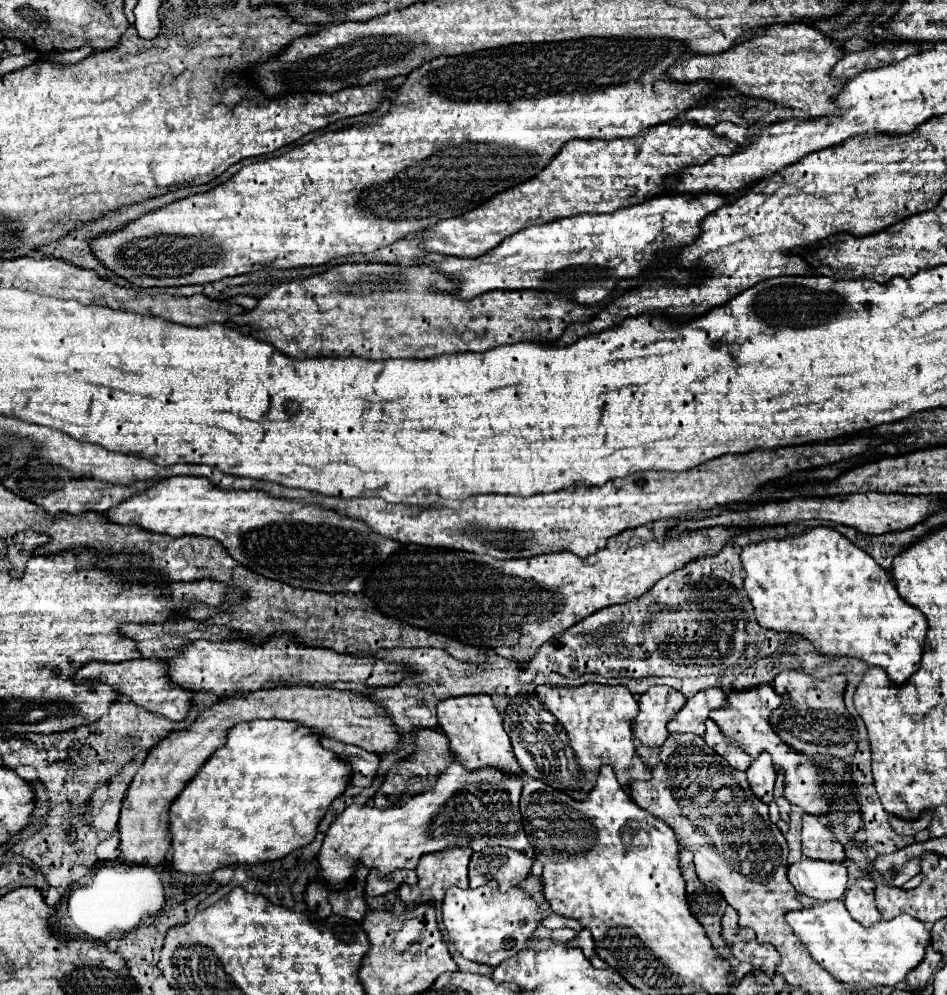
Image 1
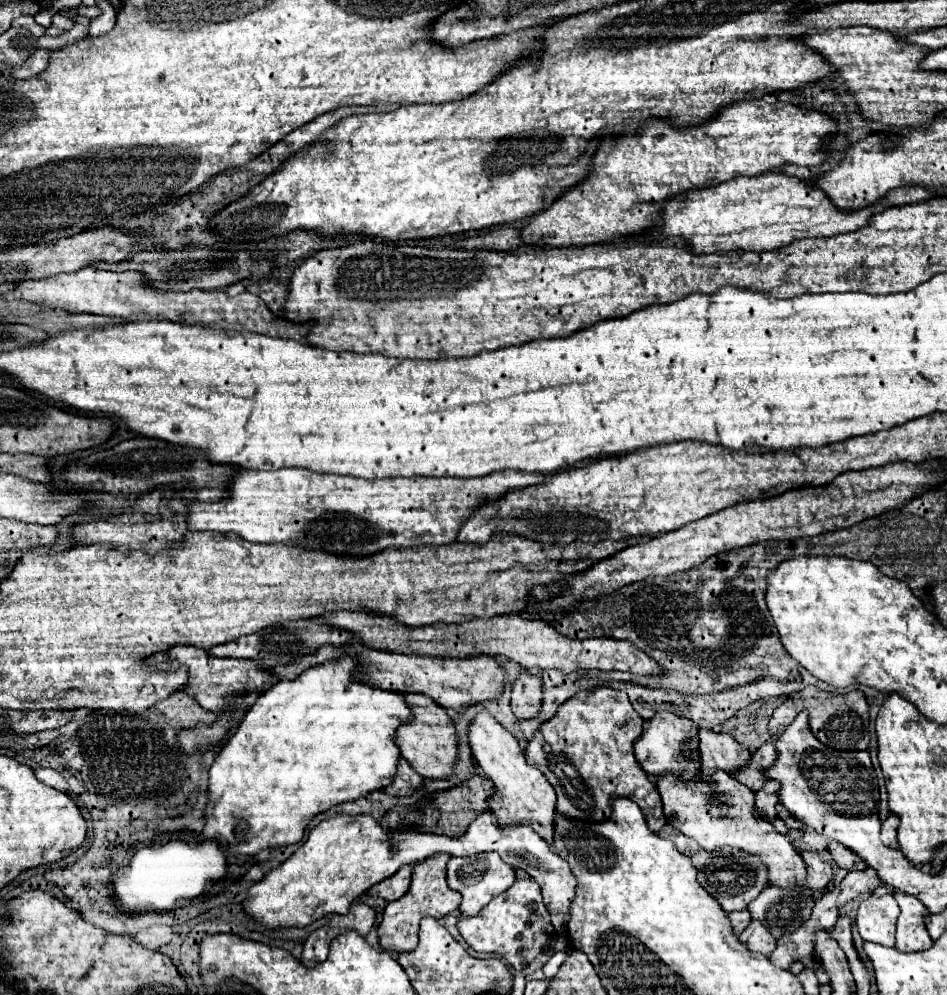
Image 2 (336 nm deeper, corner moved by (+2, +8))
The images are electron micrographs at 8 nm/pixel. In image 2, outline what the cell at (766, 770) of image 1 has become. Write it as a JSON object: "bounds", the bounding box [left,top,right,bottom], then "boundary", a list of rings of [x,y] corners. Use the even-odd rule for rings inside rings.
{"bounds":[756,780,780,822],"boundary":[[[768,780],[764,784],[764,788],[760,792],[756,792],[756,808],[758,808],[760,816],[768,822],[776,820],[776,804],[780,802],[778,790],[780,790],[780,786],[776,784],[776,780]]]}

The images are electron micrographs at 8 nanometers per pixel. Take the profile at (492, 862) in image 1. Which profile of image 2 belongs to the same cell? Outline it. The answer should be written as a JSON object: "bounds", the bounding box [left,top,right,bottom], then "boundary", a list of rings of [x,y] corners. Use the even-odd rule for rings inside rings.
{"bounds":[446,852,516,916],"boundary":[[[496,852],[476,854],[476,856],[466,856],[466,858],[450,858],[446,866],[446,876],[448,876],[448,886],[462,894],[462,902],[458,908],[460,916],[474,916],[492,898],[500,896],[500,892],[506,892],[506,888],[510,888],[516,880],[512,866],[508,866]]]}

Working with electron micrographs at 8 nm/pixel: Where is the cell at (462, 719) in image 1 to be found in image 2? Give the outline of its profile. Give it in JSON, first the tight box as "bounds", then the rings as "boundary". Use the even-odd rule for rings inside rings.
{"bounds":[470,710,556,846],"boundary":[[[482,710],[474,722],[470,724],[470,746],[474,752],[474,758],[482,772],[494,782],[498,794],[492,796],[492,812],[500,826],[532,826],[546,842],[552,846],[552,824],[556,816],[556,792],[548,784],[546,776],[526,762],[524,750],[520,748],[518,740],[502,728],[486,710]]]}

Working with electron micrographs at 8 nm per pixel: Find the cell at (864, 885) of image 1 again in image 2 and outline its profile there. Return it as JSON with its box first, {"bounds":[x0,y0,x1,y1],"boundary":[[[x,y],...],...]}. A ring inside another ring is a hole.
{"bounds":[856,894,900,946],"boundary":[[[886,894],[882,898],[866,898],[856,916],[856,926],[860,930],[862,940],[894,946],[894,932],[896,932],[896,920],[900,916],[900,906],[896,904],[892,894]]]}

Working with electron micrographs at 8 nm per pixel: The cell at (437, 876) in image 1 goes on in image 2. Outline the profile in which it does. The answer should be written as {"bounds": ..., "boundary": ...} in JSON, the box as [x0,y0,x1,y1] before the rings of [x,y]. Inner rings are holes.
{"bounds":[378,854,460,954],"boundary":[[[434,854],[420,864],[414,864],[410,890],[400,900],[394,900],[384,908],[384,920],[378,926],[380,948],[384,952],[398,952],[398,954],[412,952],[418,944],[418,926],[420,926],[422,918],[426,918],[426,916],[444,918],[458,910],[460,896],[458,896],[458,892],[450,890],[446,884],[446,862],[448,860],[450,860],[448,854]]]}

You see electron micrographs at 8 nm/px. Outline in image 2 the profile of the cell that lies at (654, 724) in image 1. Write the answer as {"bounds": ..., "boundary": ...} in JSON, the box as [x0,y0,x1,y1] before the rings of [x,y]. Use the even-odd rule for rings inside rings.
{"bounds":[634,712,702,782],"boundary":[[[658,712],[648,722],[648,728],[638,738],[638,742],[634,744],[634,754],[636,754],[636,760],[640,762],[642,770],[652,778],[672,774],[682,782],[694,782],[694,780],[700,780],[700,774],[702,774],[698,744],[700,744],[698,728],[694,726],[692,720],[684,720],[680,716],[674,716],[672,712]]]}

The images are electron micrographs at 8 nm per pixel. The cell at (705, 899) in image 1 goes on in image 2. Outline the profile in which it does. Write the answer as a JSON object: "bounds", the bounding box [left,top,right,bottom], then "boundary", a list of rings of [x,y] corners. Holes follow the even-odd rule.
{"bounds":[670,830,768,914],"boundary":[[[674,830],[670,834],[672,834],[672,842],[676,844],[676,848],[682,854],[690,856],[692,864],[696,866],[700,886],[712,898],[718,900],[718,904],[724,908],[726,914],[746,908],[768,886],[768,868],[764,868],[764,864],[762,864],[762,860],[758,856],[752,856],[752,854],[748,854],[744,850],[736,850],[736,848],[708,852],[700,844],[696,844],[692,838],[686,838],[682,832]]]}

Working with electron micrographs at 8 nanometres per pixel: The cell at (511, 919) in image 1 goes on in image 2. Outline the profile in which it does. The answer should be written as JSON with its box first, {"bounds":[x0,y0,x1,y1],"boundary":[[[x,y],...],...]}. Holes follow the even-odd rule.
{"bounds":[458,878,554,976],"boundary":[[[530,878],[516,880],[506,894],[496,896],[478,916],[460,918],[458,930],[472,950],[480,954],[496,954],[516,972],[524,972],[526,976],[540,970],[552,956],[550,944],[554,940],[554,928],[550,924],[550,914],[542,904],[540,886]]]}

